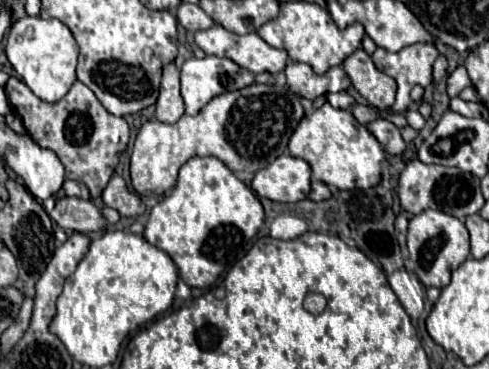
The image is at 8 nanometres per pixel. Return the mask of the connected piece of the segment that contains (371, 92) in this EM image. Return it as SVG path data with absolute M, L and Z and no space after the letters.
M363 49L351 53L343 61L343 69L349 75L353 87L369 101L369 105L377 109L389 109L393 105L397 91L395 79L379 71Z

